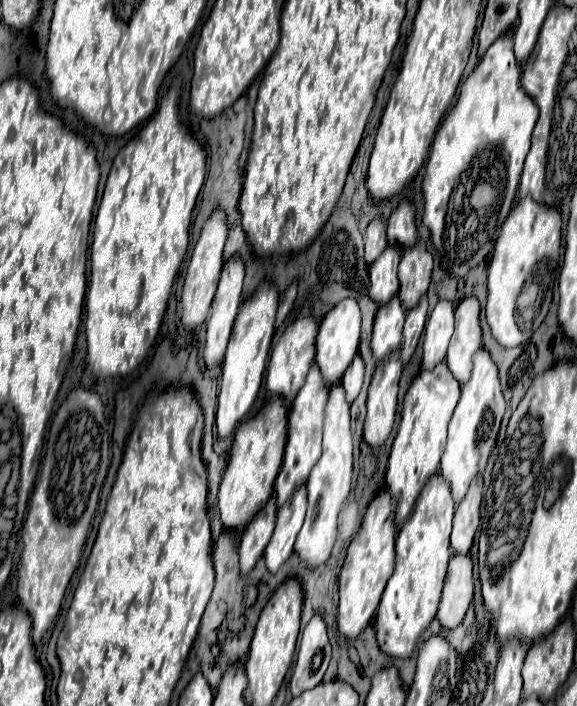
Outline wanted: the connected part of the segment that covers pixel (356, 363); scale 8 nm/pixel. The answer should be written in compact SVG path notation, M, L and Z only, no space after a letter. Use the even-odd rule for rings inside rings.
M356 355L352 365L346 369L346 373L342 377L342 387L346 391L348 403L352 403L358 397L358 393L362 389L362 381L364 381L364 361L360 355Z

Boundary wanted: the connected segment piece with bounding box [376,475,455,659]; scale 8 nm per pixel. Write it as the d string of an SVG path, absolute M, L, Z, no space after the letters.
M434 475L424 487L424 493L420 493L420 501L416 501L416 513L408 517L398 533L396 569L388 579L376 613L378 647L390 657L410 657L420 635L436 617L448 561L454 555L450 549L454 513L455 502L450 495L450 485L440 475Z

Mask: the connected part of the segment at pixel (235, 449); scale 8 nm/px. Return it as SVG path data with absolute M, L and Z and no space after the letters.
M272 397L268 405L242 427L244 429L236 431L234 435L228 469L224 473L218 493L220 519L224 527L236 531L242 531L252 521L252 517L266 505L266 501L274 491L274 479L282 465L288 435L288 407L282 401L282 397Z

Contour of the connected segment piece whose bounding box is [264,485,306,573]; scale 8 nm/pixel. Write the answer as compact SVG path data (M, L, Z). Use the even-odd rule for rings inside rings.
M302 485L296 493L278 509L276 529L268 549L264 551L264 561L270 573L276 573L280 565L292 555L296 535L304 523L306 515L306 487Z

